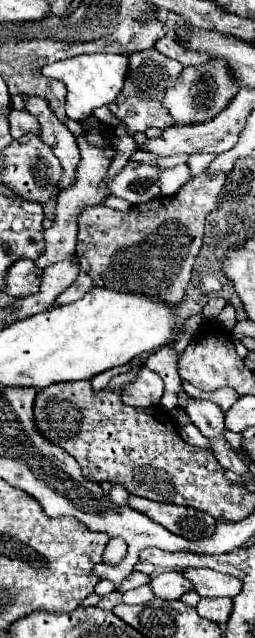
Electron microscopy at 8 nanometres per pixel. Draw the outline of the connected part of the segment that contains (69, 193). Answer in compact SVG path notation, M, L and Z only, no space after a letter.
M76 135L76 143L80 147L78 173L76 173L74 183L58 193L58 207L56 207L54 227L52 229L46 229L46 233L44 233L44 237L46 237L46 251L44 251L42 257L36 259L36 265L38 267L50 267L50 265L54 265L58 261L64 261L66 257L74 255L74 249L76 249L76 231L78 231L78 225L76 225L78 213L82 209L86 209L90 205L98 205L98 203L102 203L104 199L110 197L110 193L103 181L106 177L106 171L110 167L110 163L116 157L114 145L98 147L98 145L90 143L90 141L86 141L86 135Z

